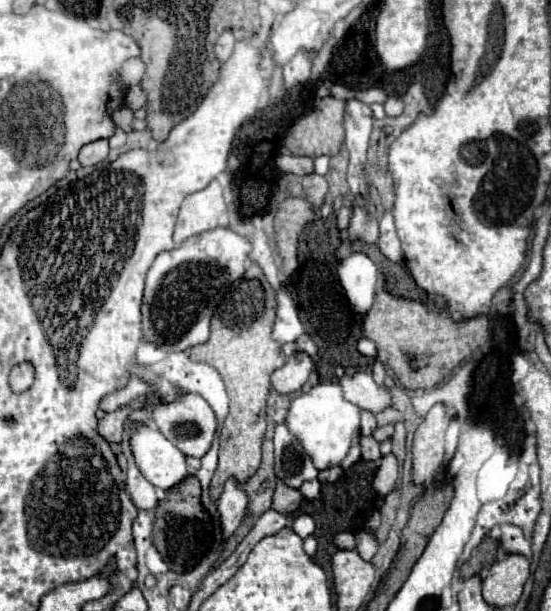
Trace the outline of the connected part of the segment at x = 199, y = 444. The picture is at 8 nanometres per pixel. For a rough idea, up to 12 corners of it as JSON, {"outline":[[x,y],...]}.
{"outline":[[197,394],[153,408],[161,434],[187,456],[203,458],[217,432]]}

